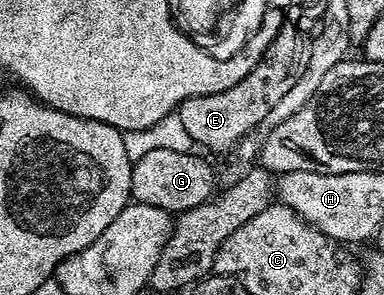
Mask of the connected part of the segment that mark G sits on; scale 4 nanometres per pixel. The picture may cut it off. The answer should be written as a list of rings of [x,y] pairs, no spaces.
[[[154,150],[132,162],[131,200],[138,205],[148,205],[179,215],[190,207],[211,201],[216,189],[216,173],[208,161],[195,157],[195,152]]]

